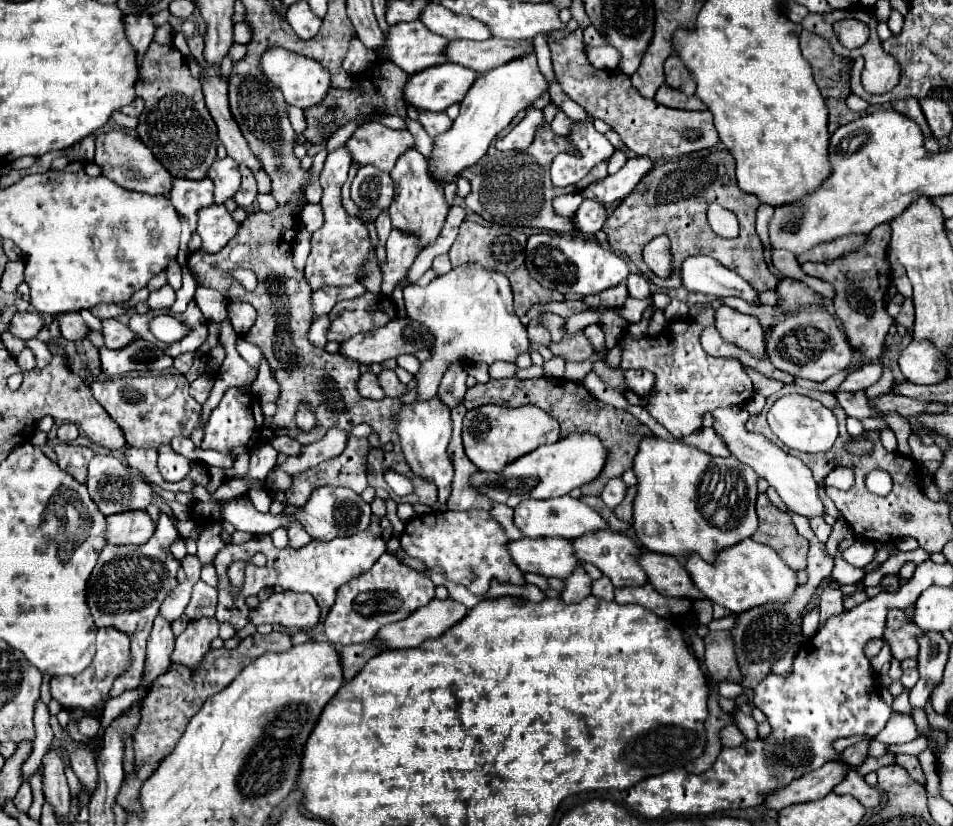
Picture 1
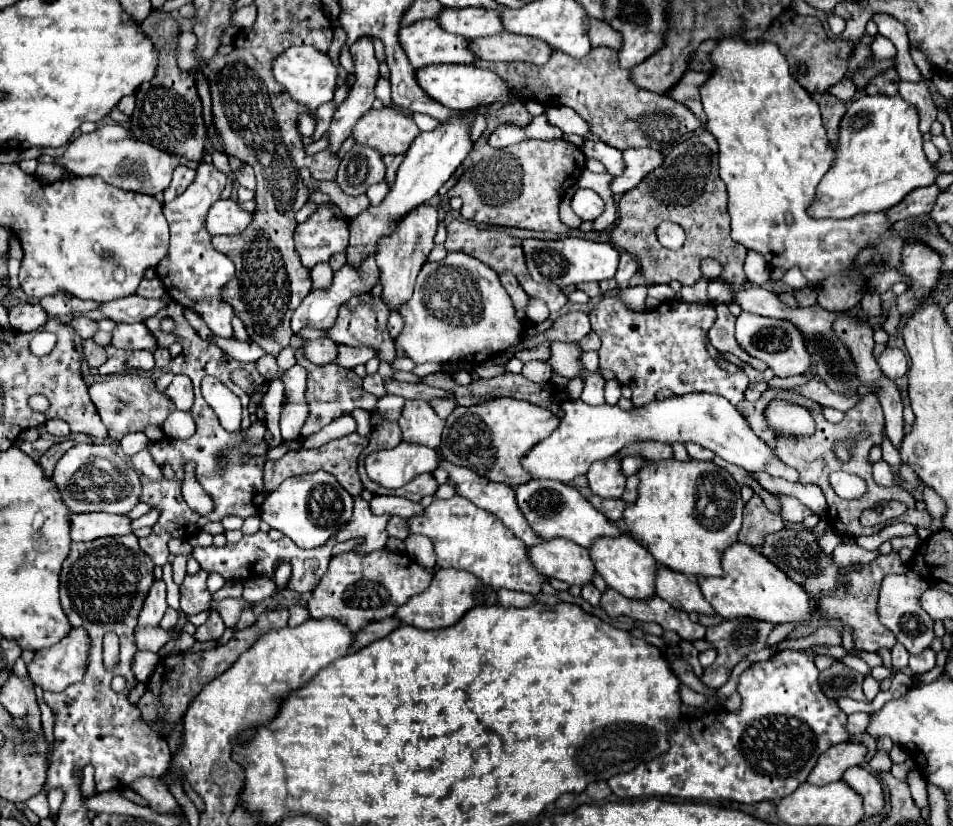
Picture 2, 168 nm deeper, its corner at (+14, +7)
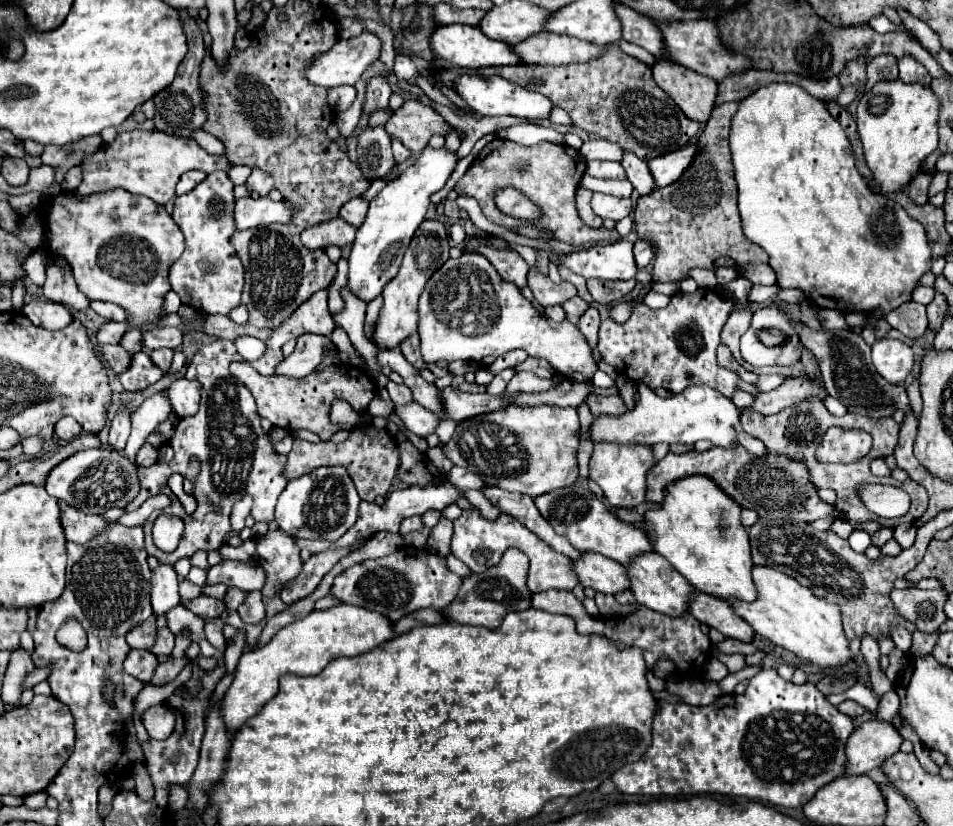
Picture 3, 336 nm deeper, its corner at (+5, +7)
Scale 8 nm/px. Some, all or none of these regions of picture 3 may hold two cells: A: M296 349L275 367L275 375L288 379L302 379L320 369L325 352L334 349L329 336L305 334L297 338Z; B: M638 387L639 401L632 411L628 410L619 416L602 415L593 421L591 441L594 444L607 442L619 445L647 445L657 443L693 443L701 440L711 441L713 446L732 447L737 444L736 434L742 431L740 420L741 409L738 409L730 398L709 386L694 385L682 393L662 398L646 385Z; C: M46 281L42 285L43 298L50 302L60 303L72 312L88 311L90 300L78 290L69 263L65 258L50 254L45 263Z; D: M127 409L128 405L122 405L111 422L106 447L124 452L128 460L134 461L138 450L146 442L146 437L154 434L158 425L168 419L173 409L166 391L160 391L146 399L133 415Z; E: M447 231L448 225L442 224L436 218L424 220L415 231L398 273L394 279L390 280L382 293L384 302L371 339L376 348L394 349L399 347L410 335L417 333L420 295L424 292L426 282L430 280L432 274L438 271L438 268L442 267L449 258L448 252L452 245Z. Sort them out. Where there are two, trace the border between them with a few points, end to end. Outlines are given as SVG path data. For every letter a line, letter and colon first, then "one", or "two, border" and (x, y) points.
A: one
B: one
C: one
D: two, border (131, 415), (129, 417), (130, 432), (122, 449), (123, 451)
E: one

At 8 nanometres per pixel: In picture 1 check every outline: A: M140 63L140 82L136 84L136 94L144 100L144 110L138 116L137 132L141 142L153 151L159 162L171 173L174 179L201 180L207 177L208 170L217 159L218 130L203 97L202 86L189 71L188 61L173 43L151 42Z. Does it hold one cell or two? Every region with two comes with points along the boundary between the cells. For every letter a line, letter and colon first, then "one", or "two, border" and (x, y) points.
A: one

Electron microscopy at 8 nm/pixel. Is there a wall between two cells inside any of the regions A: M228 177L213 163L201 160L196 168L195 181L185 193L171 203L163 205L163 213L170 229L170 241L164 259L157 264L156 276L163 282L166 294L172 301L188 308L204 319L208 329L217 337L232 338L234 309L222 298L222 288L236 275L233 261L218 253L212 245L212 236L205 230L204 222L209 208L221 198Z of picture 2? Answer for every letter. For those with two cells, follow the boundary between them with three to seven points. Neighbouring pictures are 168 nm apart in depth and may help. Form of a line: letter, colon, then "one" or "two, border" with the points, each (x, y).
A: one

